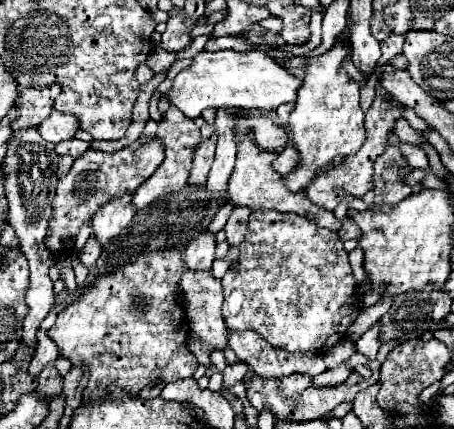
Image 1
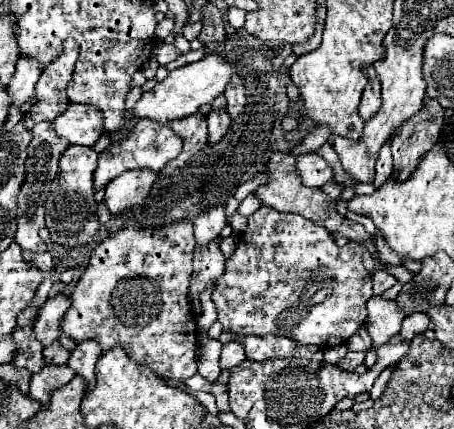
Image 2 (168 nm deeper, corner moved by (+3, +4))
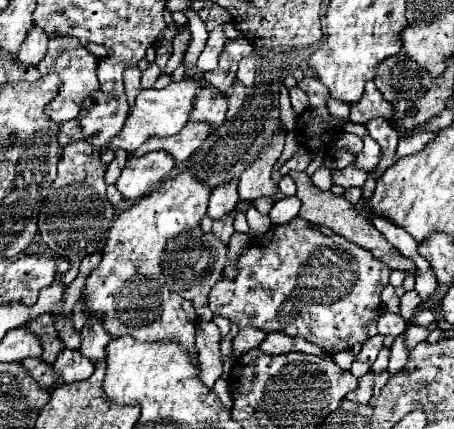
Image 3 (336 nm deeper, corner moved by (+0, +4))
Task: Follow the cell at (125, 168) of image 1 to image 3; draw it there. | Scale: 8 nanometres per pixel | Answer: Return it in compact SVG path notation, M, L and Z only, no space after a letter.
M188 121L188 125L178 135L150 137L142 147L128 153L128 157L142 157L152 151L164 151L164 153L170 153L176 163L182 163L202 145L202 141L208 137L208 133L210 133L210 129L206 129L206 125Z

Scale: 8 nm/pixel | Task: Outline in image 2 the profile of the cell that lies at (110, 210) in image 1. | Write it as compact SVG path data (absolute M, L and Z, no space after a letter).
M149 169L127 171L115 177L115 181L111 181L111 185L107 185L105 191L105 203L111 215L117 215L129 207L143 203L143 199L149 195L151 187L155 185L157 177L159 173Z

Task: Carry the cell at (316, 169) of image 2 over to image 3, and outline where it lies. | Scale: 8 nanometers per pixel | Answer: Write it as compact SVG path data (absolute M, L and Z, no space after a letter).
M348 165L344 169L332 169L332 181L336 185L342 185L344 189L348 189L348 187L362 187L366 177L368 177L368 173L356 169L354 165Z

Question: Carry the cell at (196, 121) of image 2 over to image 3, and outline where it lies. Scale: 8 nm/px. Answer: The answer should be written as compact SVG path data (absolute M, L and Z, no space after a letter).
M202 89L202 93L198 93L198 101L194 103L194 113L190 113L190 121L208 123L214 133L226 121L224 93L212 93L208 89Z

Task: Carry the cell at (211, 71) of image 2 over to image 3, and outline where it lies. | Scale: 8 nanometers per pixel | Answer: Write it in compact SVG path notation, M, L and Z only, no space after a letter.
M184 77L182 81L172 81L168 87L164 89L144 89L138 97L136 97L136 105L128 115L126 125L122 127L122 133L118 133L118 137L114 137L114 141L110 141L110 149L120 147L124 151L134 151L138 149L138 145L142 145L148 137L158 135L158 137L170 137L176 135L186 123L188 123L188 115L194 109L194 101L196 101L196 93L200 91L202 83L200 77Z

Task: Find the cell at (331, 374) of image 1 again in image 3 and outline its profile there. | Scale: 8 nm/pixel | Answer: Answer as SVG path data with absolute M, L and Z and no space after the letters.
M374 335L370 337L364 345L362 345L362 351L356 355L356 361L360 363L366 363L366 365L372 365L378 357L378 351L382 349L382 341L384 341L384 335Z

